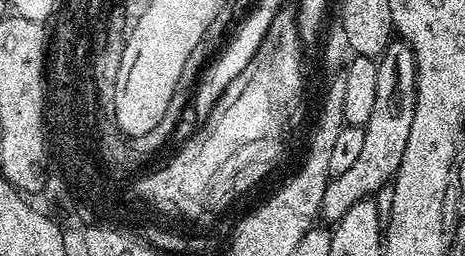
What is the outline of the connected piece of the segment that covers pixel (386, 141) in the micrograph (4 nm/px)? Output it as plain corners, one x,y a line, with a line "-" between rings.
401,39
391,40
390,45
377,58
376,104
372,116
364,127
364,143
356,163
344,171
344,175
331,177
326,184
320,217
323,222
337,223
345,215
352,203
371,198
382,184
389,182
400,167
404,147
408,143
408,131
412,127
412,115
416,115
416,87
418,72
414,62
414,52

